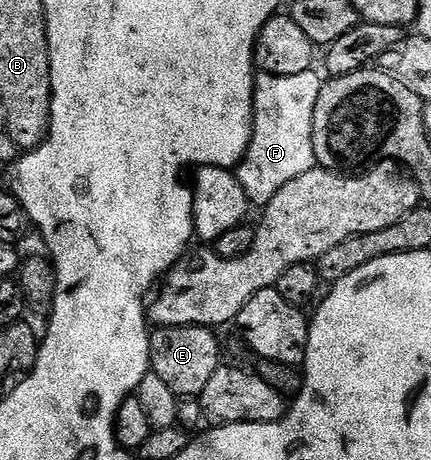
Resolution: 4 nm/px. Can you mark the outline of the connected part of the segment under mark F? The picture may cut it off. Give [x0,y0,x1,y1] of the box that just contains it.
[234,69,322,208]

